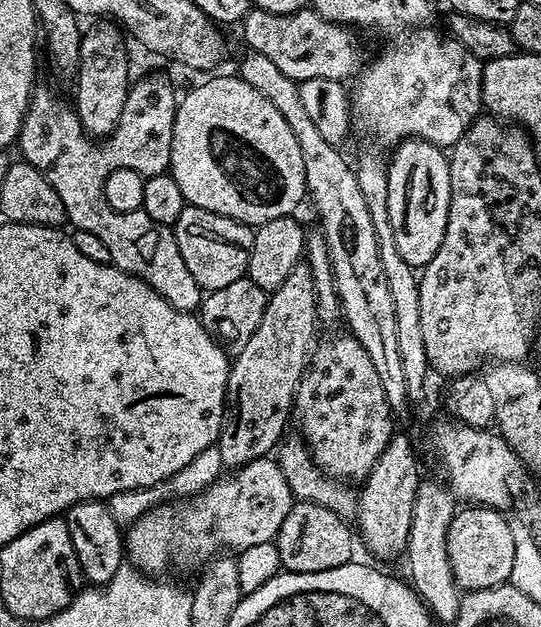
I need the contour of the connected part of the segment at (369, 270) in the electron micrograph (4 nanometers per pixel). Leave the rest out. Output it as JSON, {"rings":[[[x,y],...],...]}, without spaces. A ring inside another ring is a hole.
{"rings":[[[247,53],[241,77],[273,101],[281,117],[289,121],[289,129],[293,129],[293,137],[297,137],[297,145],[301,145],[307,195],[309,203],[311,199],[319,214],[318,230],[329,253],[342,322],[347,322],[346,330],[362,345],[365,353],[369,353],[369,361],[373,361],[373,369],[377,369],[377,377],[381,377],[392,412],[408,410],[407,382],[403,379],[401,349],[397,349],[397,317],[393,313],[393,297],[389,293],[389,281],[385,281],[385,269],[377,253],[377,237],[373,234],[373,221],[365,205],[365,193],[361,193],[361,185],[357,185],[354,166],[350,162],[347,164],[346,157],[339,152],[336,144],[321,137],[305,105],[301,105],[299,83],[285,77],[285,73],[281,73],[269,57]]]}

